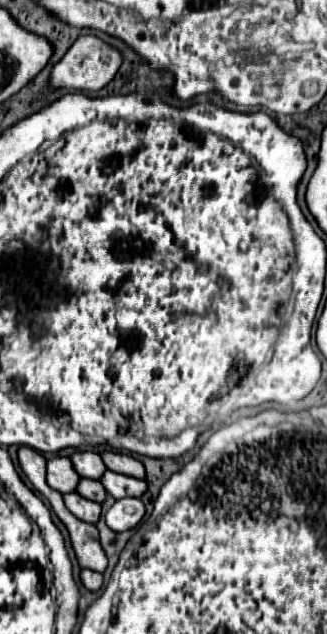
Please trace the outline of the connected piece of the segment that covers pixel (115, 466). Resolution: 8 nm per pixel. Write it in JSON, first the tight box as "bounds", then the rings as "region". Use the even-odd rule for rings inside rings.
{"bounds":[100,451,146,479],"region":[[[104,451],[100,453],[106,467],[114,473],[122,473],[122,475],[130,475],[130,477],[136,477],[136,479],[144,479],[146,477],[146,469],[144,465],[130,457],[130,455],[124,455],[124,453],[112,453],[112,451]]]}

